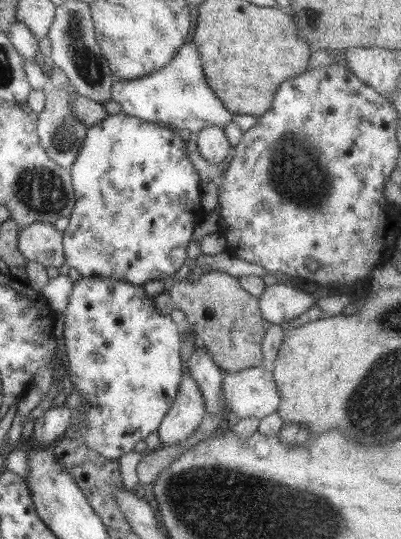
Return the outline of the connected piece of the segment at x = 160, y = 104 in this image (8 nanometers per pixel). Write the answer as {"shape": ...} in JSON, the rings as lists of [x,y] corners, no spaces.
{"shape":[[[183,43],[172,59],[159,70],[135,80],[115,80],[111,85],[110,100],[117,102],[123,113],[151,121],[161,126],[172,126],[178,133],[196,135],[202,128],[218,126],[223,129],[232,122],[233,115],[209,88],[195,43]]]}

